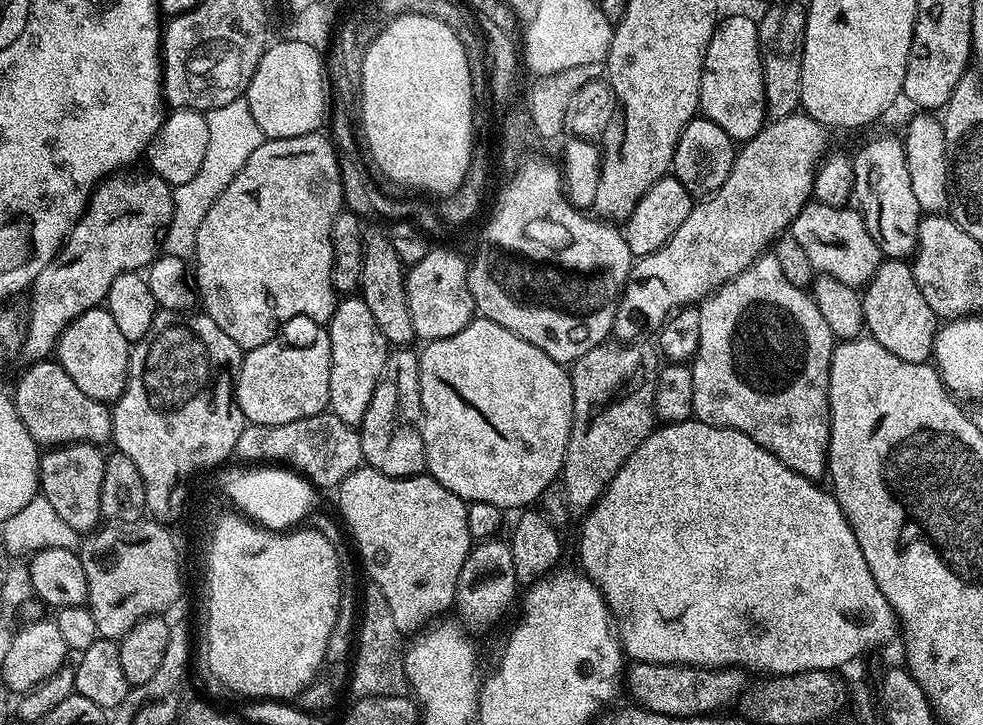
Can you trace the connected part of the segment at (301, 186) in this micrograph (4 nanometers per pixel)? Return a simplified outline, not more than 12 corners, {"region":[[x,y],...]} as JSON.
{"region":[[265,139],[196,235],[203,311],[242,350],[327,325],[333,141]]}

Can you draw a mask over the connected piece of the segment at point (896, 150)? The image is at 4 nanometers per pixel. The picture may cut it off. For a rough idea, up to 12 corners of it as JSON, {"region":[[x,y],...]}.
{"region":[[899,135],[852,156],[854,204],[881,257],[915,253],[922,215]]}

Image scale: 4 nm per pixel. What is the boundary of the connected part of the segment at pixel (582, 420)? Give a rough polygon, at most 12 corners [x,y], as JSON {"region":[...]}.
{"region":[[657,349],[571,365],[562,481],[580,514],[657,427]]}

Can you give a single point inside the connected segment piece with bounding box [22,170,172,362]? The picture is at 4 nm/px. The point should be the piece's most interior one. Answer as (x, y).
(118, 232)

